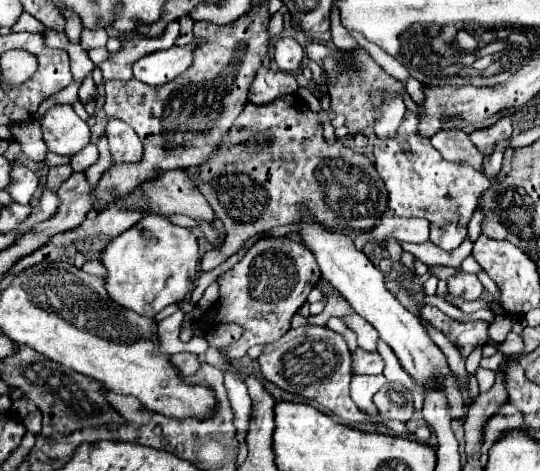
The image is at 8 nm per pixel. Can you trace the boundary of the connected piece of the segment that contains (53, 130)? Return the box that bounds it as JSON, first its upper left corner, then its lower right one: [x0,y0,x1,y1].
[39,104,91,156]

